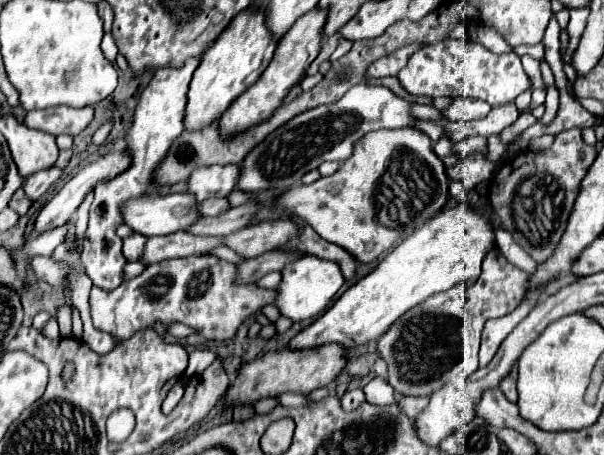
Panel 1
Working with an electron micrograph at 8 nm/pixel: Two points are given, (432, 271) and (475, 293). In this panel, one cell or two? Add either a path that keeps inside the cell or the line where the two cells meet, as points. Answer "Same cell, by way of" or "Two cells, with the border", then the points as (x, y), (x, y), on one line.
Two cells, with the border (426, 299), (434, 294), (451, 290), (454, 286), (462, 284), (462, 282), (464, 282), (465, 286), (474, 284), (481, 274), (481, 265)

